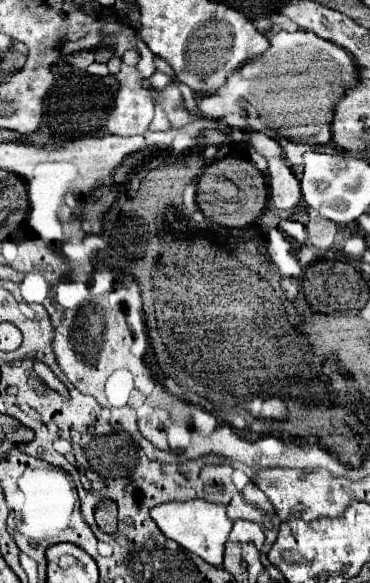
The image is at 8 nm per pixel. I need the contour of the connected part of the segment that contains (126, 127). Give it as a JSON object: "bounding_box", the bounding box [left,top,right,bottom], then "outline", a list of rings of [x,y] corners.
{"bounding_box":[104,64,154,136],"outline":[[[120,64],[116,82],[118,92],[114,98],[114,110],[104,128],[118,136],[136,136],[146,132],[154,117],[152,86],[140,76],[136,66],[130,64]]]}

